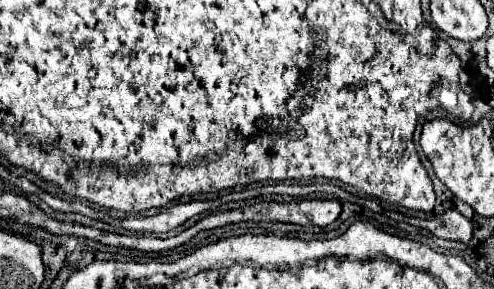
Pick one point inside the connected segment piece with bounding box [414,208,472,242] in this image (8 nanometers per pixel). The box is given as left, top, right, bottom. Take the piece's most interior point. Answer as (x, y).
(451, 225)

